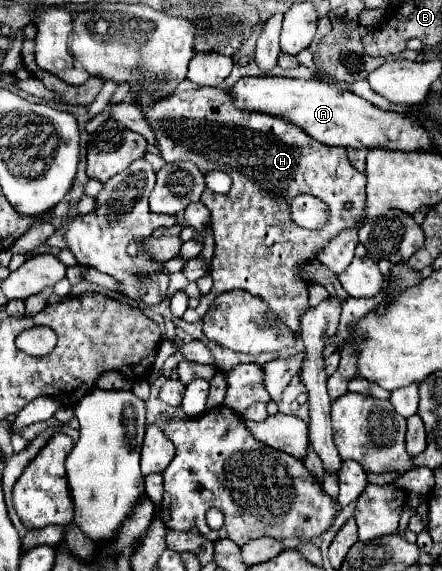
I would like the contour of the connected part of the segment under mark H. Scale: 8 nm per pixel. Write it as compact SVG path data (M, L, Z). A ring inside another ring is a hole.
M197 88L187 92L175 92L149 106L139 106L145 120L151 124L155 132L155 146L159 148L159 154L165 162L189 160L197 164L197 168L203 174L221 170L233 178L233 186L227 194L217 194L205 188L201 196L201 202L209 208L213 218L213 288L207 296L199 298L199 306L195 310L187 310L183 314L183 320L201 320L213 304L213 298L239 288L267 302L267 306L279 316L279 320L293 334L299 334L299 318L303 316L303 312L307 312L309 306L309 282L303 274L303 266L311 262L317 256L317 252L327 246L327 242L331 242L331 236L337 236L347 228L353 228L361 220L365 212L365 174L351 166L345 148L331 148L327 144L319 144L317 140L311 140L311 136L307 136L301 128L283 118L239 110L231 102L231 96L223 88ZM297 194L317 196L329 206L331 218L321 230L305 230L291 220L291 202ZM347 202L353 202L351 210L345 208Z

